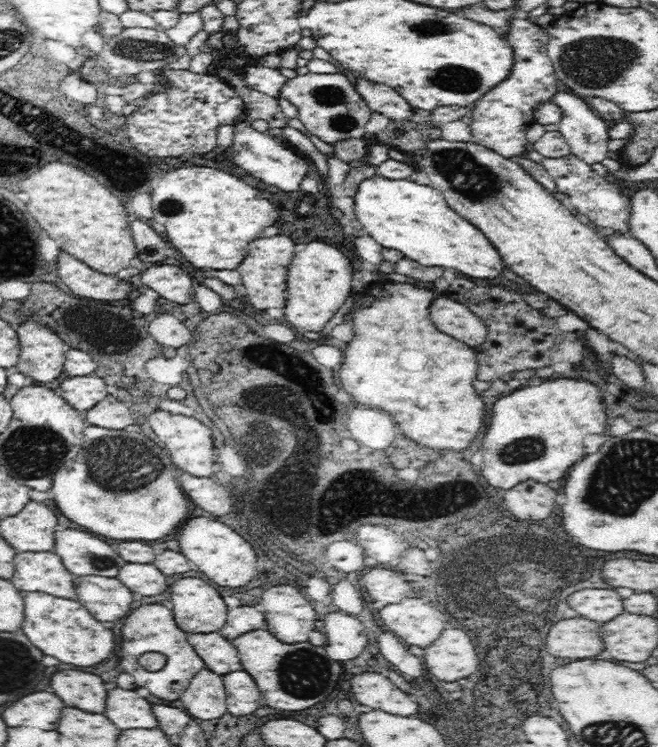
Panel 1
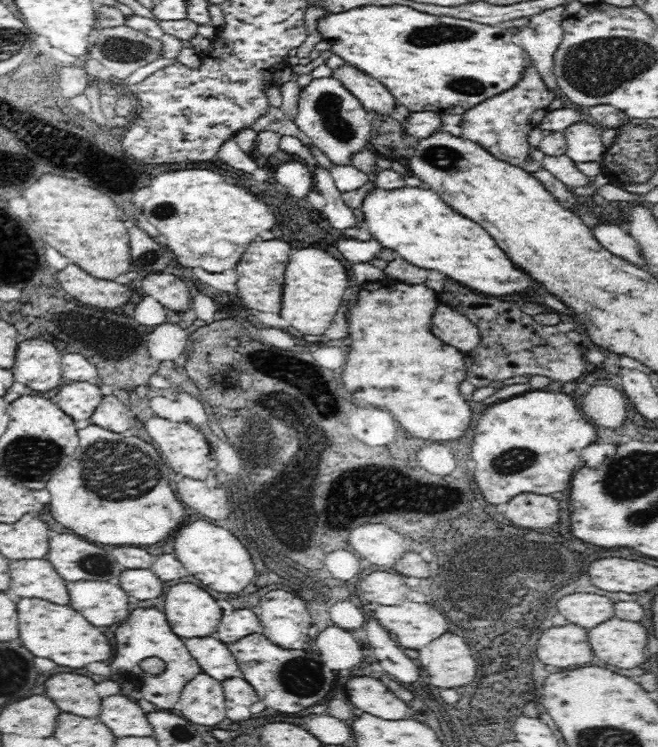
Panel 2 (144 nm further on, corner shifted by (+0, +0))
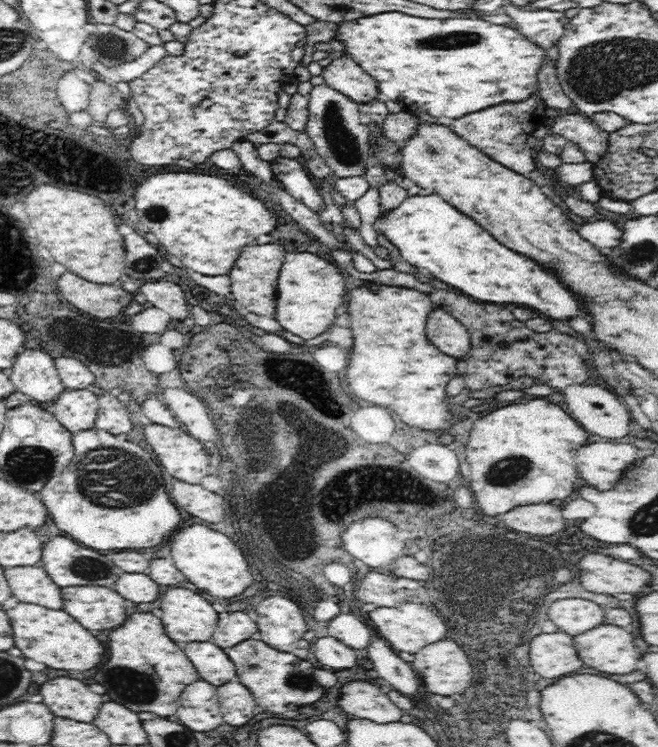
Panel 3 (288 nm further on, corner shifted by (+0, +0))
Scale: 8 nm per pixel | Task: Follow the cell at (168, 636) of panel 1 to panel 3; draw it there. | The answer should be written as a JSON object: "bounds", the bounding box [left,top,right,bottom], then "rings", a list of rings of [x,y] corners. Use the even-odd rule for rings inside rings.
{"bounds":[94,612,200,718],"rings":[[[148,612],[132,614],[120,628],[110,632],[108,664],[100,664],[94,674],[94,682],[106,686],[112,702],[124,704],[136,714],[152,712],[158,718],[174,716],[178,712],[178,698],[196,680],[200,680],[196,666],[166,636],[160,618]]]}

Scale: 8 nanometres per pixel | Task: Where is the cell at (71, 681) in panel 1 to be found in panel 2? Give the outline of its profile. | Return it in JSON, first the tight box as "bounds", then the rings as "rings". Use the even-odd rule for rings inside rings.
{"bounds":[44,674,100,718],"rings":[[[56,674],[56,676],[48,678],[44,686],[46,686],[46,696],[56,702],[56,706],[60,708],[60,712],[70,712],[70,714],[86,716],[86,718],[94,718],[94,716],[100,714],[100,696],[94,690],[96,682],[90,680],[90,678],[86,678],[86,676]]]}

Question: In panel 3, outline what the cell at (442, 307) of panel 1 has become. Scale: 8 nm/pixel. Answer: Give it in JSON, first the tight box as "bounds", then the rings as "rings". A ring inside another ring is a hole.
{"bounds":[426,308,472,360],"rings":[[[440,308],[430,312],[426,322],[426,336],[434,348],[440,348],[444,354],[458,360],[464,358],[472,348],[468,328]]]}

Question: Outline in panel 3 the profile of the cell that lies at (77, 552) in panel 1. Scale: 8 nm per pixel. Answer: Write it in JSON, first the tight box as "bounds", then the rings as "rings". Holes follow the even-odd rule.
{"bounds":[40,536,124,588],"rings":[[[54,536],[44,540],[44,550],[42,550],[42,562],[40,566],[48,572],[48,576],[58,584],[58,588],[82,588],[82,586],[108,586],[112,588],[114,582],[124,574],[112,560],[110,556],[102,556],[90,548],[80,546],[78,542],[70,540],[70,536]]]}

